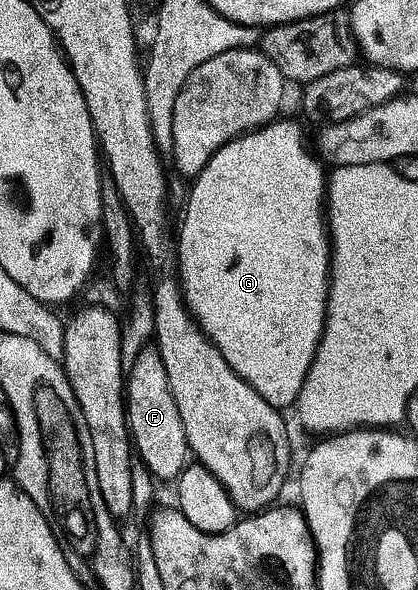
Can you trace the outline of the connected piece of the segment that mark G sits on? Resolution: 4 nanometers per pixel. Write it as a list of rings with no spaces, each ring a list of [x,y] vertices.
[[[278,120],[274,123],[270,123],[266,127],[261,127],[261,129],[257,131],[253,131],[242,138],[237,138],[235,141],[229,142],[228,145],[223,147],[223,149],[209,161],[205,171],[203,171],[192,183],[193,191],[189,194],[189,207],[185,210],[185,227],[182,228],[179,236],[177,235],[177,272],[181,284],[182,297],[186,302],[190,314],[192,314],[193,318],[199,322],[201,330],[204,331],[205,334],[208,334],[209,339],[219,348],[219,352],[223,352],[227,364],[231,364],[231,368],[235,368],[237,375],[247,384],[251,384],[251,388],[255,388],[255,392],[259,392],[259,396],[263,396],[263,400],[274,403],[277,409],[282,412],[288,411],[288,406],[290,409],[297,405],[297,398],[301,395],[303,384],[311,372],[311,364],[317,358],[317,349],[321,347],[321,337],[325,334],[325,320],[328,312],[329,284],[331,281],[331,239],[325,217],[327,210],[327,170],[324,170],[326,167],[323,165],[322,159],[318,157],[316,153],[313,154],[309,154],[309,148],[302,128],[297,123],[289,120],[285,122],[284,120]]]

